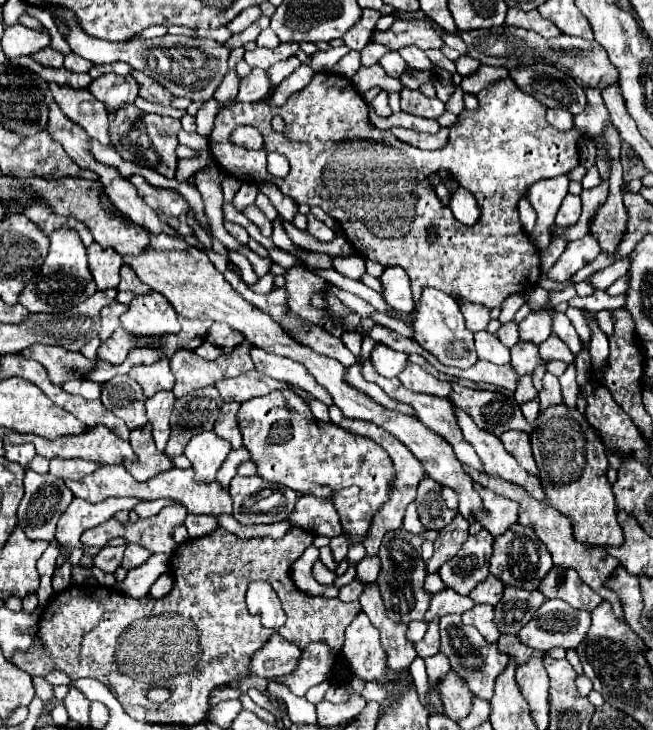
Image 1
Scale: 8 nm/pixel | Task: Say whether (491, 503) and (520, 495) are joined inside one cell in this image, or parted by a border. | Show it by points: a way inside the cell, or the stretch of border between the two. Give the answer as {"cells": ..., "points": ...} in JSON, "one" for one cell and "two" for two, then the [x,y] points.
{"cells":"two","points":[[475,483],[484,485],[495,493],[517,502],[519,504],[518,523]]}

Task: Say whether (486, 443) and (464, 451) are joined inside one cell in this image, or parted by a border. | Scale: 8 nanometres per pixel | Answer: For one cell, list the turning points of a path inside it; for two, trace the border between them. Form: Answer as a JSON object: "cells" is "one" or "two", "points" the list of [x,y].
{"cells":"two","points":[[453,406],[458,426],[464,438],[474,447],[476,454],[478,454],[479,459],[482,461],[484,471]]}

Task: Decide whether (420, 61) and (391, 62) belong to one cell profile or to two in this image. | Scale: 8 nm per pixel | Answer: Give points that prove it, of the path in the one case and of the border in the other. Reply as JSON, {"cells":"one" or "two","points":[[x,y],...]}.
{"cells":"two","points":[[398,51],[398,54],[402,56],[402,58],[406,61],[408,68]]}

